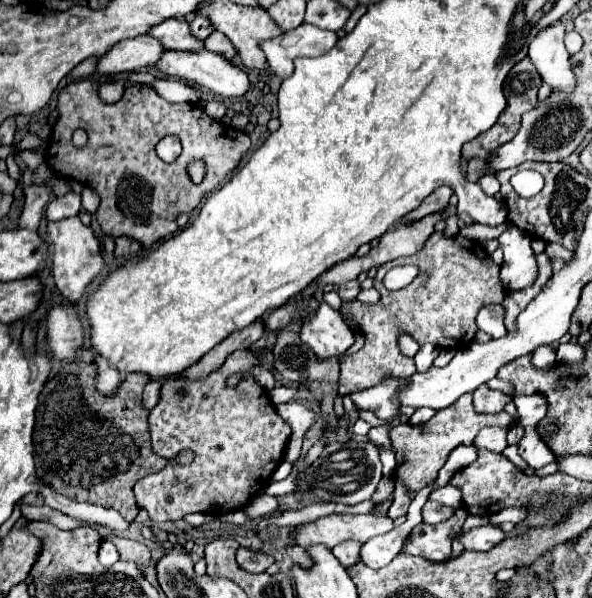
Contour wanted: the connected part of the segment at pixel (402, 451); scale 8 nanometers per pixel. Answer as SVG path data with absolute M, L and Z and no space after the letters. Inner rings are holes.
M467 393L463 397L459 397L455 403L451 403L445 409L439 409L427 423L423 425L395 425L389 435L391 435L391 443L395 447L395 459L397 459L397 469L395 469L395 477L401 479L409 491L419 491L423 489L429 481L433 481L439 473L439 469L443 467L443 463L447 461L447 455L459 447L459 445L473 445L477 433L483 427L491 427L491 425L499 425L499 427L507 427L511 423L511 415L507 415L505 411L495 413L495 415L481 415L475 413L473 403L471 403L473 393Z

